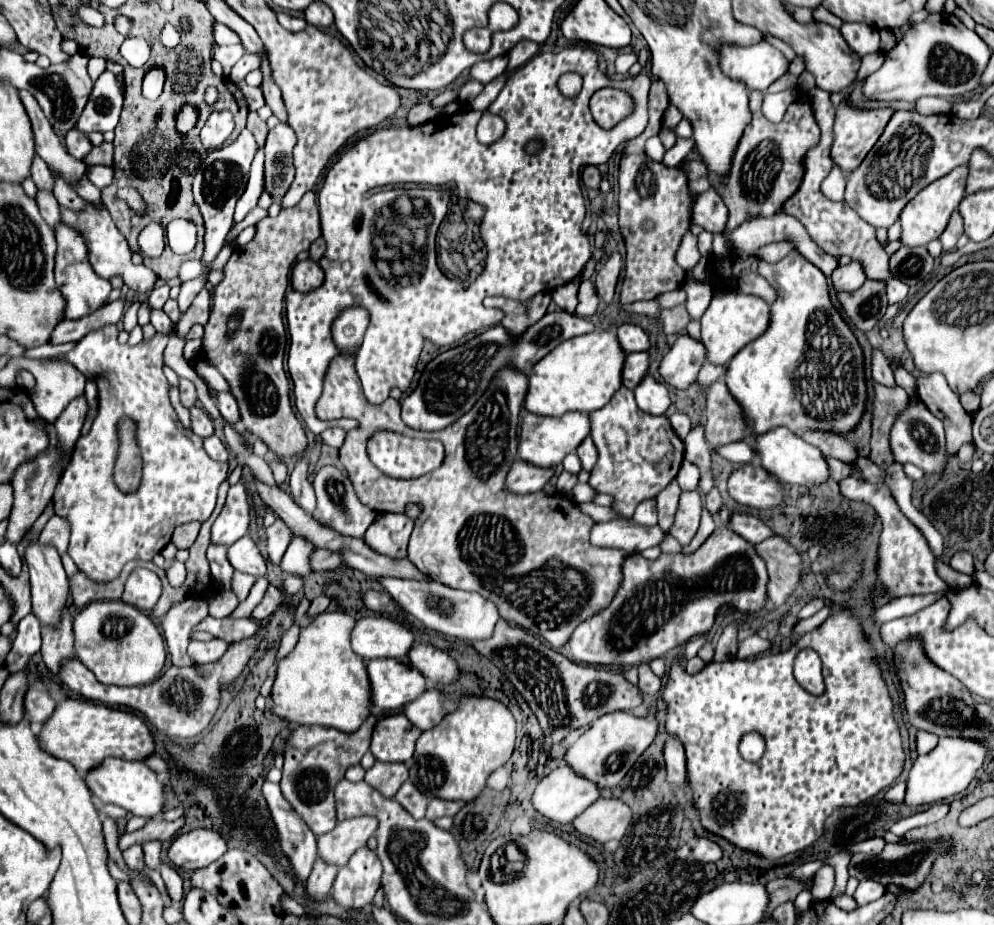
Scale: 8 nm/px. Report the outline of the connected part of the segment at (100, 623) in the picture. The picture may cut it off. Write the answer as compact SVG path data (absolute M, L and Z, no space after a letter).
M91 602L75 618L75 656L107 686L145 686L159 678L165 664L165 642L153 620L141 610L117 602Z

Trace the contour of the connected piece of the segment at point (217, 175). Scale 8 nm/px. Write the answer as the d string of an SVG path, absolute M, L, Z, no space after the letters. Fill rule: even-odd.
M245 128L233 144L213 150L201 162L201 166L197 168L195 182L193 182L193 194L195 194L195 202L201 208L201 214L205 218L205 252L203 252L203 258L201 258L203 274L199 278L195 278L195 280L189 280L189 282L181 284L181 304L179 304L181 312L185 312L191 306L193 298L205 288L207 276L211 272L211 264L217 258L217 254L221 252L221 248L225 246L225 238L227 238L227 234L229 234L229 230L233 226L235 202L239 200L239 196L243 194L243 190L247 186L249 168L251 168L251 162L253 162L257 150L259 150L259 146L257 146L253 134Z

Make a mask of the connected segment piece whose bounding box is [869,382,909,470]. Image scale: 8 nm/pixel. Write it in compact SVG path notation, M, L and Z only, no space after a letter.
M873 382L875 398L873 398L873 418L871 418L871 452L869 458L879 468L887 468L893 464L893 454L889 448L889 430L899 416L899 412L907 406L909 396L899 386L883 386Z

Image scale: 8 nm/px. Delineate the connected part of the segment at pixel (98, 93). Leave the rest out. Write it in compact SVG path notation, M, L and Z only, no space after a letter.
M105 70L93 86L93 92L77 122L77 128L81 132L113 130L119 122L121 108L123 108L123 88L117 76Z

